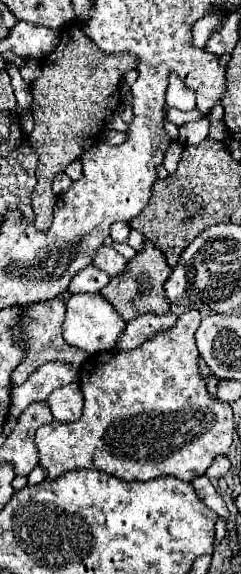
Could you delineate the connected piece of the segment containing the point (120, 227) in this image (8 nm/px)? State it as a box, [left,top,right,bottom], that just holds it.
[110,222,130,242]

